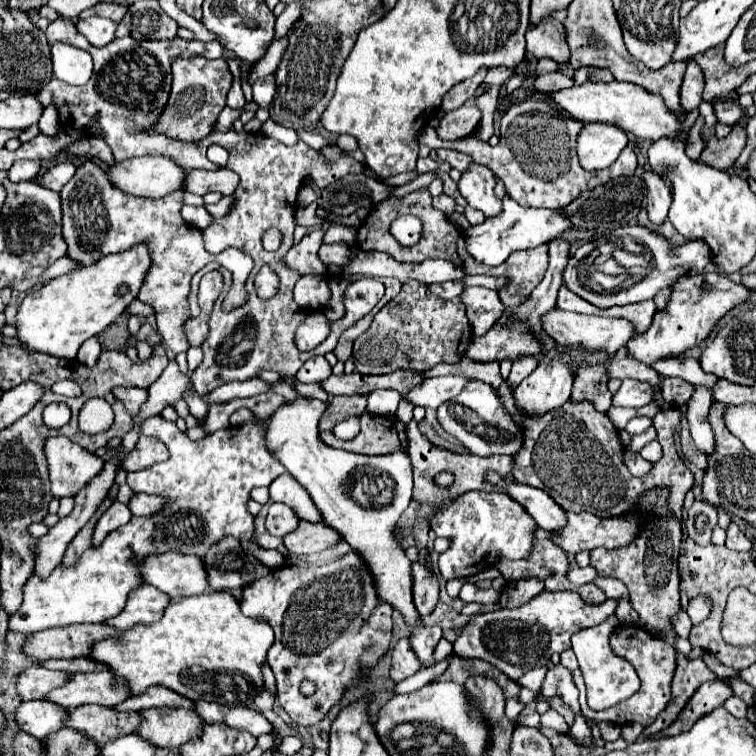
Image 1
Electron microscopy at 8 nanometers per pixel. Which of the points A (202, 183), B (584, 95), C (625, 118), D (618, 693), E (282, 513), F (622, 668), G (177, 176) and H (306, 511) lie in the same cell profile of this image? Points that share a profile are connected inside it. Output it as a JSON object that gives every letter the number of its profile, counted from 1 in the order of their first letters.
{"A":1,"B":2,"C":2,"D":3,"E":4,"F":3,"G":5,"H":6}

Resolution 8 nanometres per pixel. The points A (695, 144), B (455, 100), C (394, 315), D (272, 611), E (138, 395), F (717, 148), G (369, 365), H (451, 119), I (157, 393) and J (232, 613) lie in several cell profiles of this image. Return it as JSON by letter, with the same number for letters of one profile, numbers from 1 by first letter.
{"A":1,"B":2,"C":3,"D":4,"E":5,"F":6,"G":3,"H":7,"I":8,"J":9}

